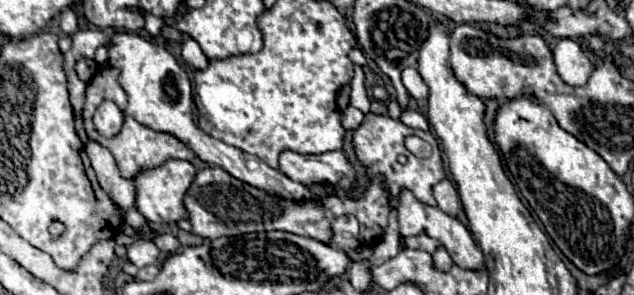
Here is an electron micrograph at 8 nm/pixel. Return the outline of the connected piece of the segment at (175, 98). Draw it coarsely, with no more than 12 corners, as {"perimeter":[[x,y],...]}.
{"perimeter":[[114,34],[128,114],[200,160],[282,198],[316,198],[200,130],[188,74],[138,34]]}

